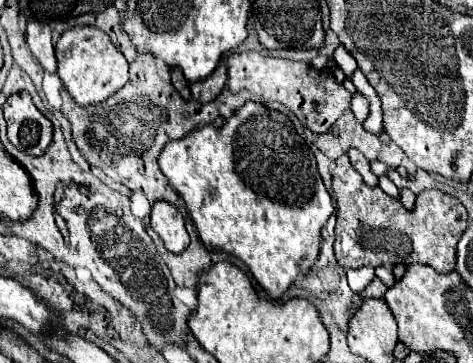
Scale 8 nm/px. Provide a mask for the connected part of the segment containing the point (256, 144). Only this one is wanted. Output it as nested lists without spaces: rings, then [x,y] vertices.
[[[246,101],[244,107],[240,107],[230,119],[226,119],[226,123],[222,127],[214,127],[214,125],[206,125],[202,129],[196,129],[192,133],[188,133],[184,139],[180,141],[172,141],[168,143],[160,157],[158,157],[158,165],[160,165],[160,171],[164,173],[164,177],[170,181],[170,185],[178,191],[178,195],[184,199],[186,203],[186,209],[196,225],[196,231],[204,243],[204,247],[208,251],[224,251],[224,253],[230,253],[230,255],[236,255],[240,261],[244,261],[250,269],[250,273],[254,275],[256,283],[272,297],[272,299],[280,299],[286,289],[302,275],[306,275],[312,265],[316,263],[316,257],[318,257],[318,249],[320,249],[320,229],[324,227],[324,223],[328,221],[328,217],[332,215],[334,207],[332,207],[332,197],[330,193],[326,191],[320,175],[318,175],[318,169],[316,169],[316,159],[310,151],[310,147],[306,145],[306,141],[302,139],[302,135],[298,135],[298,131],[294,129],[292,121],[274,111],[274,109],[268,109],[266,105],[262,103],[254,103],[254,101]]]

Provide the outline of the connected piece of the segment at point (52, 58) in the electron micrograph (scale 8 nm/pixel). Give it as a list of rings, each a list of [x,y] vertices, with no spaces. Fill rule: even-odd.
[[[28,23],[26,43],[28,43],[32,55],[38,59],[38,63],[48,73],[56,73],[58,61],[56,61],[56,55],[54,55],[54,43],[52,43],[50,27],[42,25],[42,23]]]

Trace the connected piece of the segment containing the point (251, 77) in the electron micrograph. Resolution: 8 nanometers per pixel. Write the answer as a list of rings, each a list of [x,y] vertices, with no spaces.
[[[242,51],[228,57],[228,89],[232,93],[246,89],[260,99],[286,105],[314,133],[328,131],[342,113],[350,111],[352,99],[350,93],[336,83],[330,69],[314,71],[308,63],[276,59],[258,51]]]

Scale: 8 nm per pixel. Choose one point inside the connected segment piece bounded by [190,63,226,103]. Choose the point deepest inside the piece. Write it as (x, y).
(207, 90)

